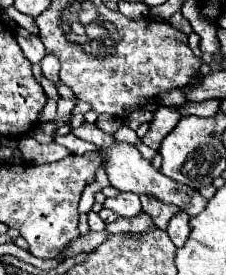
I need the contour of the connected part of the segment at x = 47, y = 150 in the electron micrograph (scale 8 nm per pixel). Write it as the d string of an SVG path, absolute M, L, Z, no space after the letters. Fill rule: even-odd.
M26 135L20 139L18 145L22 159L26 163L32 165L44 165L44 163L52 163L52 161L60 161L66 155L70 155L70 151L58 143L50 143L50 145L40 145L32 135Z

